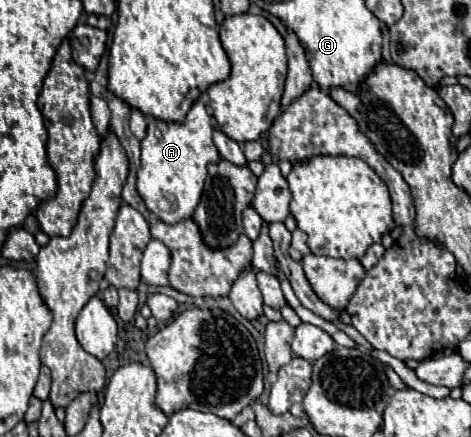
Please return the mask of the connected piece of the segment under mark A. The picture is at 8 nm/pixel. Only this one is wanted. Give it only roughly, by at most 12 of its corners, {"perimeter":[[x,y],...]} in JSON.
{"perimeter":[[195,102],[183,124],[149,118],[137,192],[175,224],[193,216],[221,160]]}

